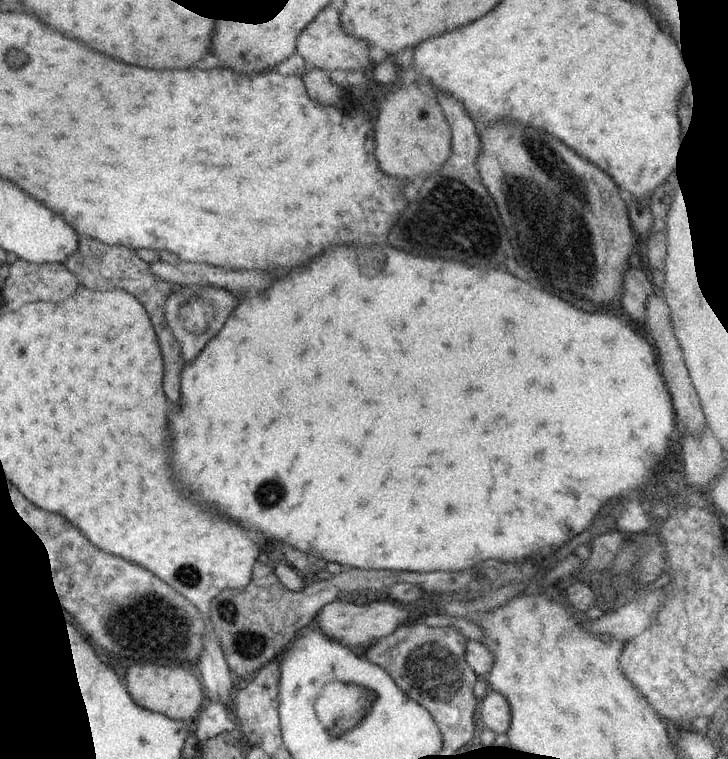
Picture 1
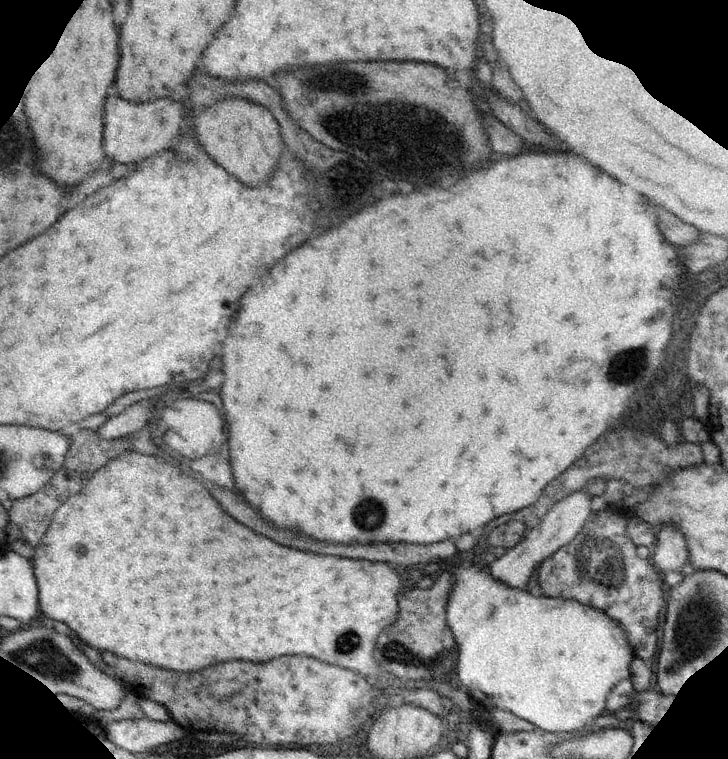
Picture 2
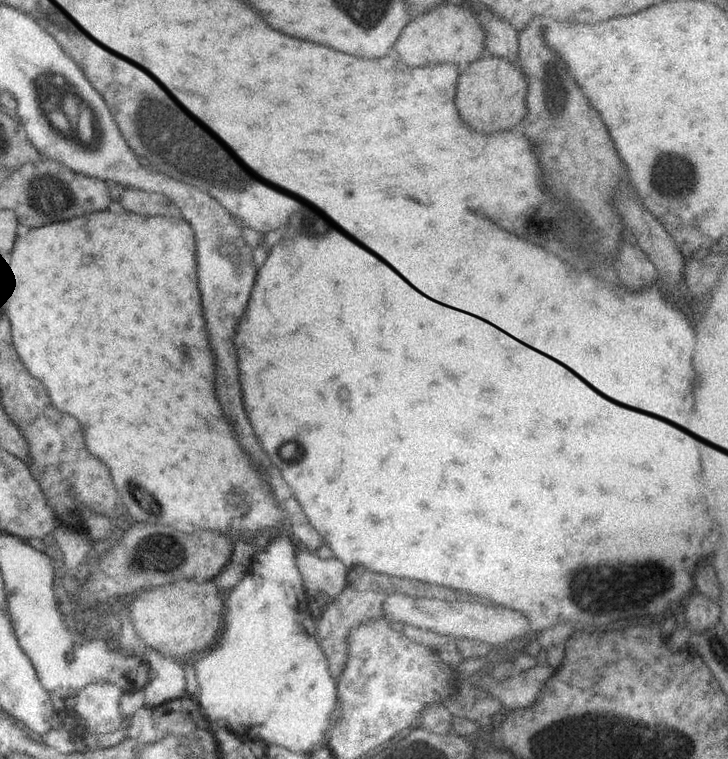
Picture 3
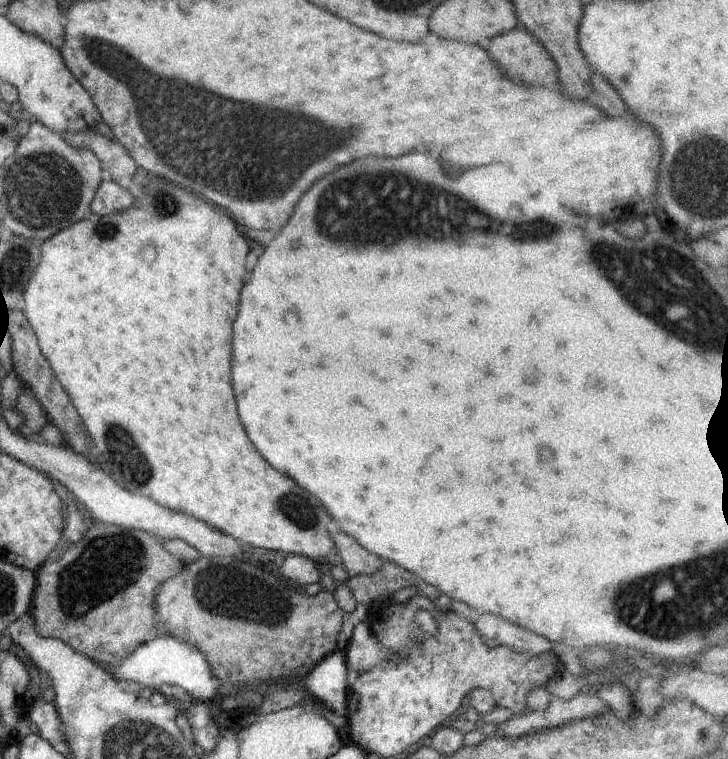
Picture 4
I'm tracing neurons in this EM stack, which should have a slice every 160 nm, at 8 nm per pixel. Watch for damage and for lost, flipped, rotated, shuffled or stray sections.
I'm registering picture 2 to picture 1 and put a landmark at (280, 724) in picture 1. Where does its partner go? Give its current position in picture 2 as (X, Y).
(511, 703)

